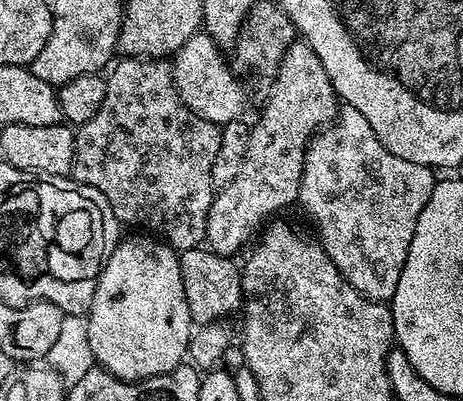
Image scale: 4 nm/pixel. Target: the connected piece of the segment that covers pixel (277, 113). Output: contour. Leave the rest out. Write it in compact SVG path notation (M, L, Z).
M295 41L286 49L272 79L273 92L257 124L254 122L250 126L247 157L243 157L239 174L235 181L220 188L213 196L205 243L217 255L236 256L236 251L258 234L261 219L268 220L273 217L268 215L298 202L309 140L318 128L337 118L339 100L336 89L331 85L331 77L327 77L327 69L323 69L323 61L319 61L303 41Z

